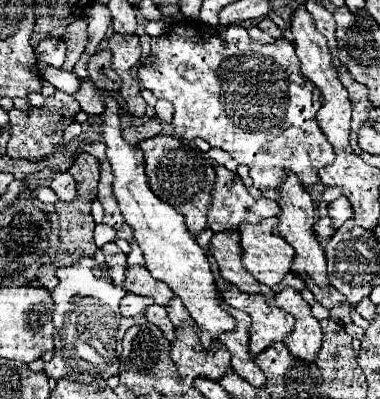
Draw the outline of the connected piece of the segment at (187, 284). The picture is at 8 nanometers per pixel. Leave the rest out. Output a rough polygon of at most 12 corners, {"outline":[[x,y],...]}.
{"outline":[[101,130],[113,192],[147,270],[183,300],[211,346],[235,318],[181,214],[149,190],[143,152]]}

